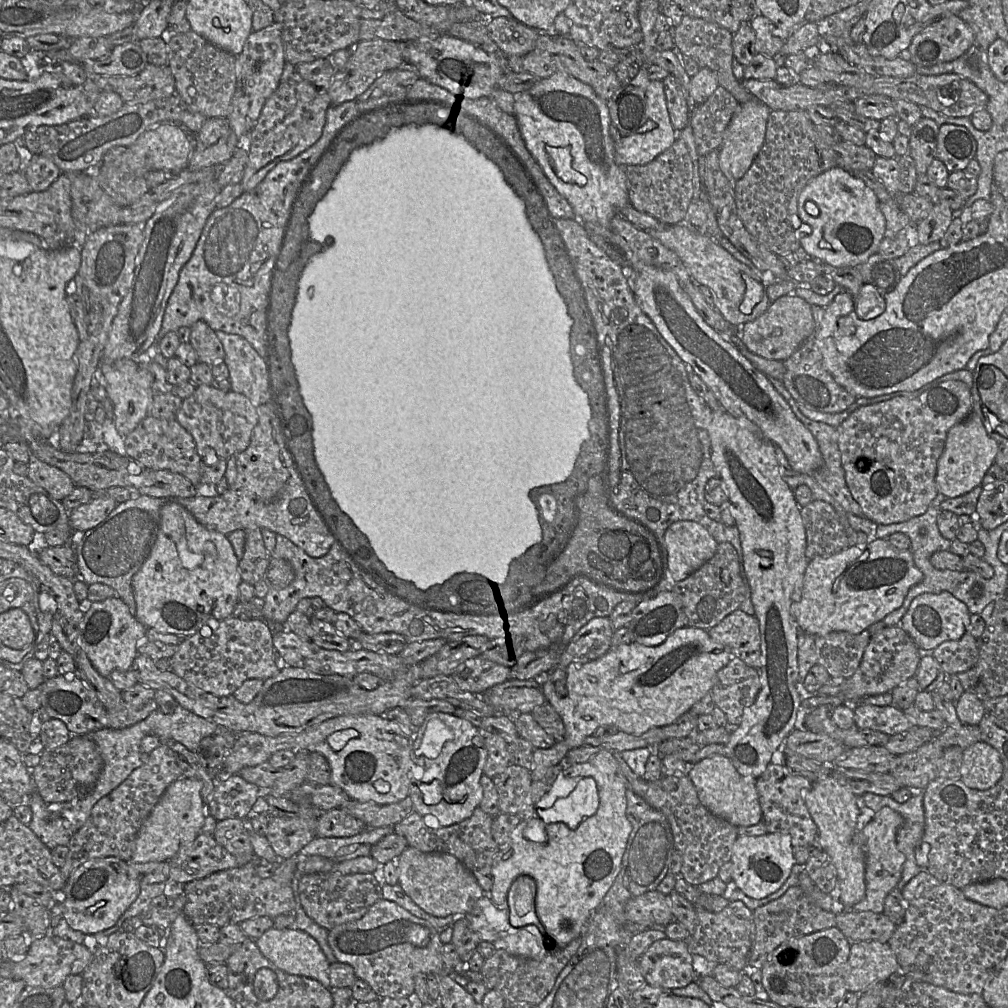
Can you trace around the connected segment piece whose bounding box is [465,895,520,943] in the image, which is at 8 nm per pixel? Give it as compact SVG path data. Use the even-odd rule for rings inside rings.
M489 895L479 898L465 917L481 941L497 942L504 936L520 929L509 923L509 904L508 910L499 908L492 902Z

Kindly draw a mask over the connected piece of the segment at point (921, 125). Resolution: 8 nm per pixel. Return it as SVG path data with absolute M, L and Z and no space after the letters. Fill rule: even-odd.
M921 117L911 127L909 154L915 162L918 175L926 174L935 158L939 128L934 120L927 117Z

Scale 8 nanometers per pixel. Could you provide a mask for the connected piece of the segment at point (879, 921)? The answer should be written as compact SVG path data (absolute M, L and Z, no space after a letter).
M844 910L836 914L836 927L850 942L879 941L888 943L896 925L883 913Z

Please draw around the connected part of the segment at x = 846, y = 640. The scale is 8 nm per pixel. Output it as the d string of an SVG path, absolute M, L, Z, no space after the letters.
M868 630L858 634L839 631L815 636L814 642L819 665L823 666L831 677L850 678L858 669L871 635Z

